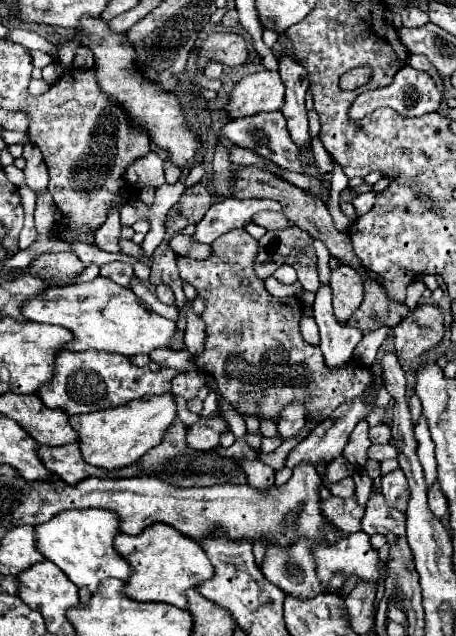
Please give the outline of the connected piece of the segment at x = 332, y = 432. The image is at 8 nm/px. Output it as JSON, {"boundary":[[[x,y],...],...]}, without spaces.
{"boundary":[[[379,384],[379,390],[377,390],[377,394],[375,394],[375,400],[373,400],[371,404],[365,404],[365,400],[367,400],[369,396],[371,396],[371,386],[361,394],[361,398],[355,398],[355,400],[351,400],[351,402],[343,402],[343,406],[339,406],[337,410],[333,410],[323,422],[319,422],[319,424],[315,426],[315,430],[313,430],[301,444],[297,444],[297,446],[287,454],[285,466],[295,468],[295,466],[301,464],[301,462],[309,462],[309,464],[317,466],[321,460],[331,462],[333,458],[341,456],[341,454],[343,454],[343,448],[345,448],[347,440],[349,440],[349,434],[353,432],[353,428],[355,428],[369,412],[373,412],[373,408],[385,408],[385,406],[389,406],[389,402],[391,402],[391,396],[387,394],[387,390],[385,390],[383,384]]]}

